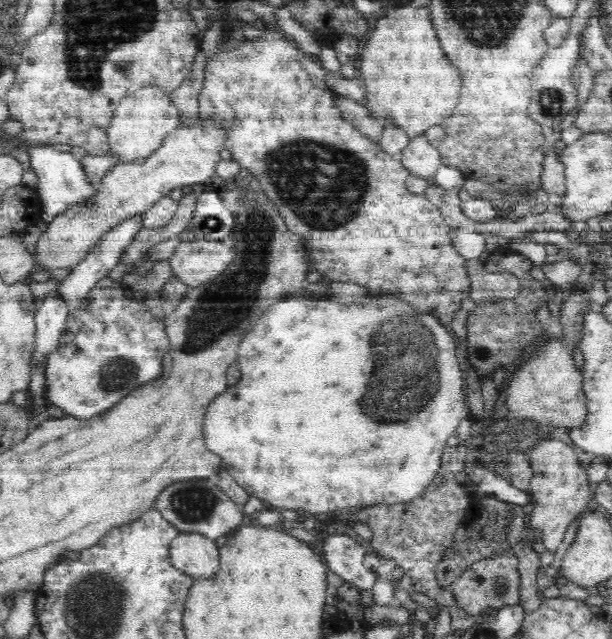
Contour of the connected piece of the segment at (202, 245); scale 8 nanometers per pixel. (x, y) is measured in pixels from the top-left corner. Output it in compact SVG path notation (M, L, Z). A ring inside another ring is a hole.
M196 239L196 241L180 242L174 250L174 254L171 254L169 261L174 277L178 277L178 280L185 285L194 288L222 274L234 262L234 256L234 249L224 246L223 241Z

